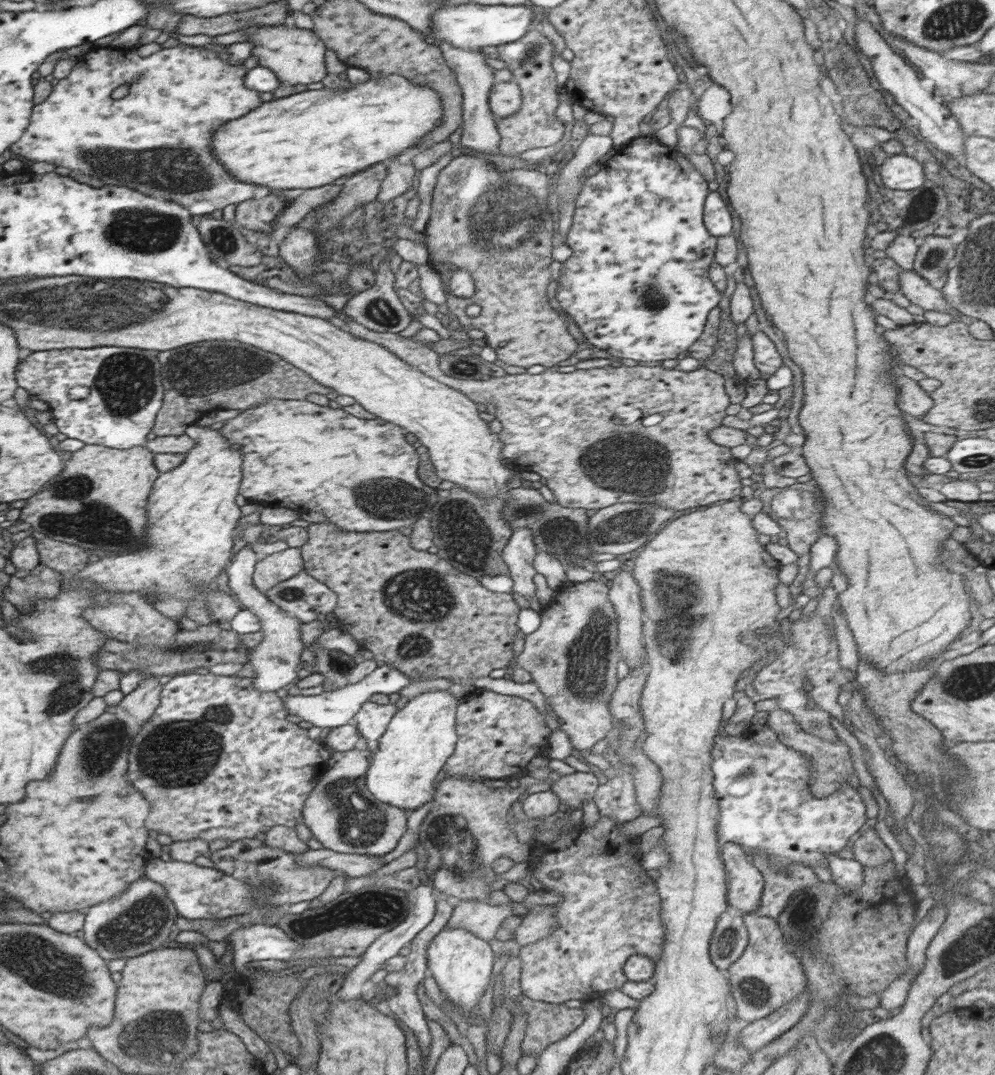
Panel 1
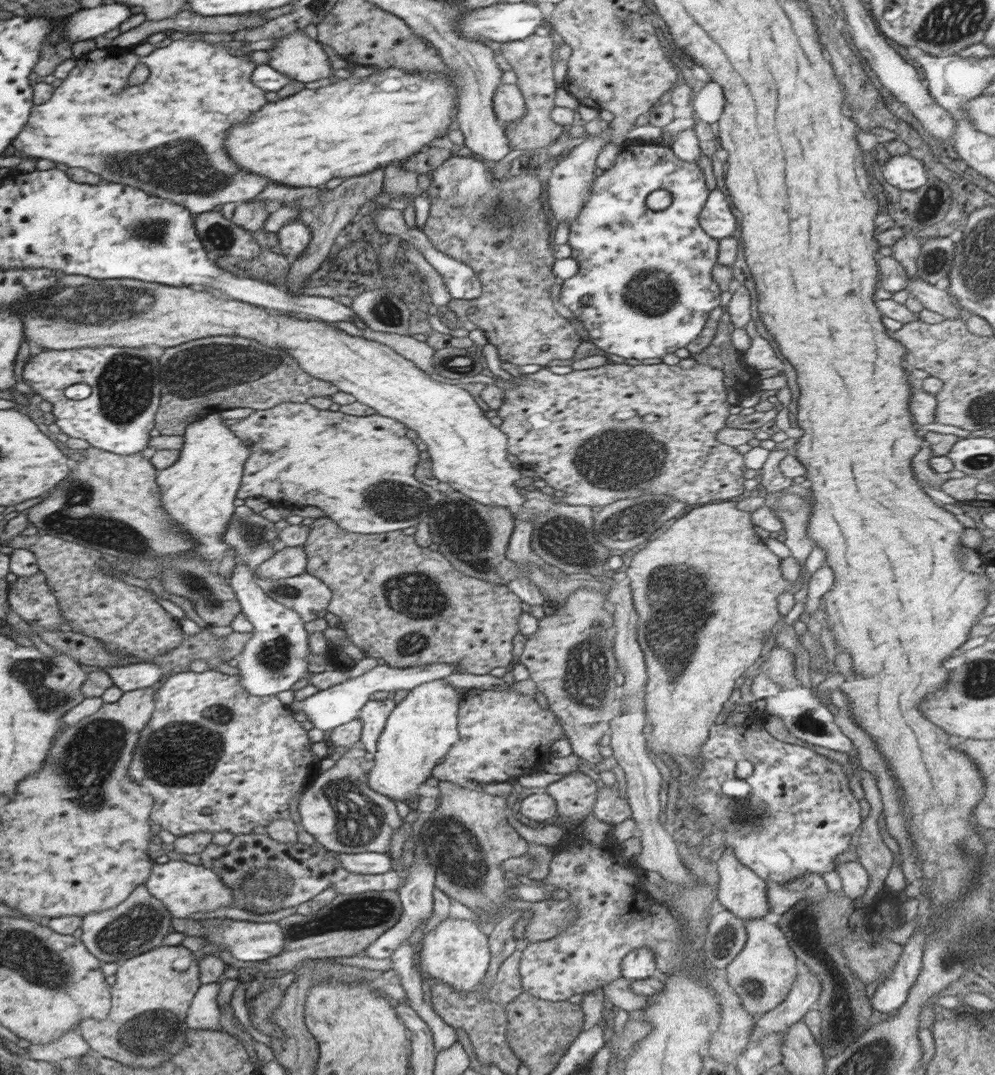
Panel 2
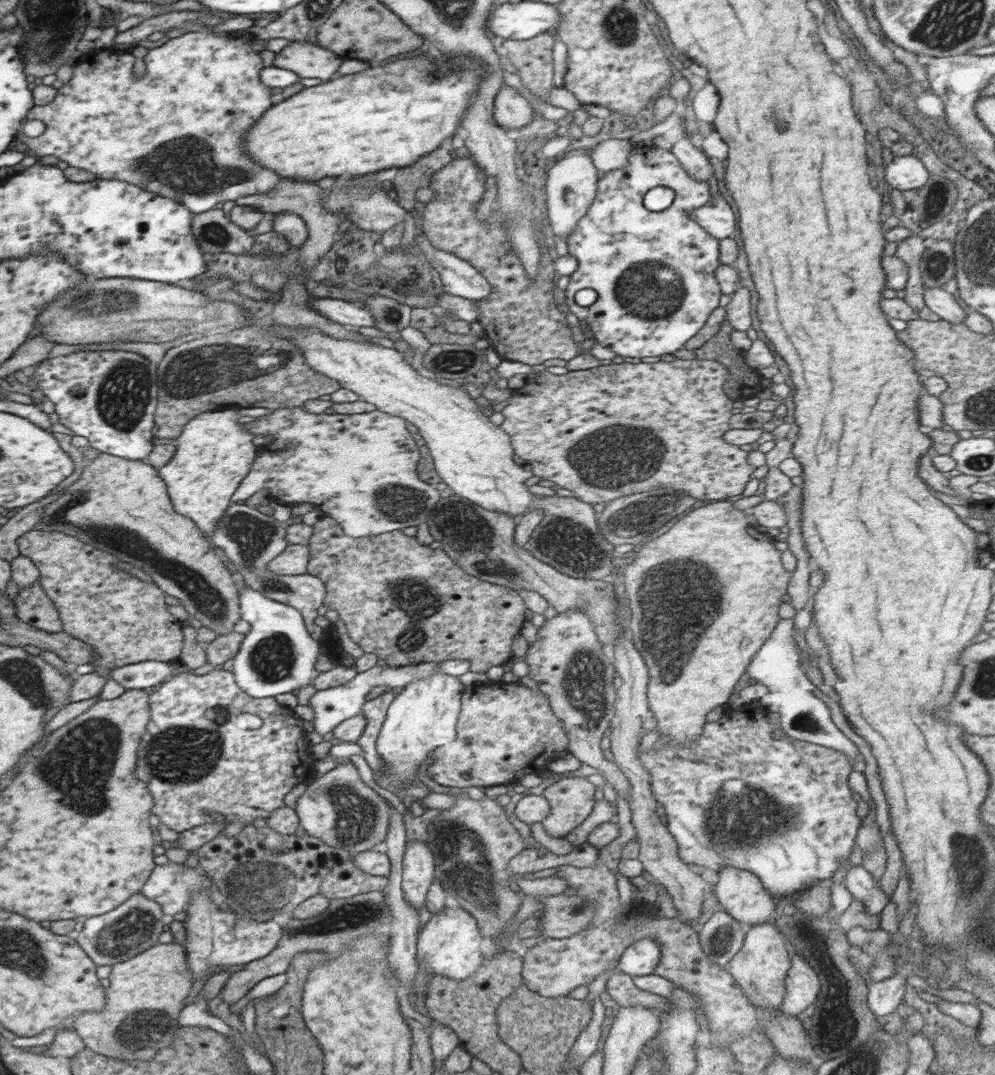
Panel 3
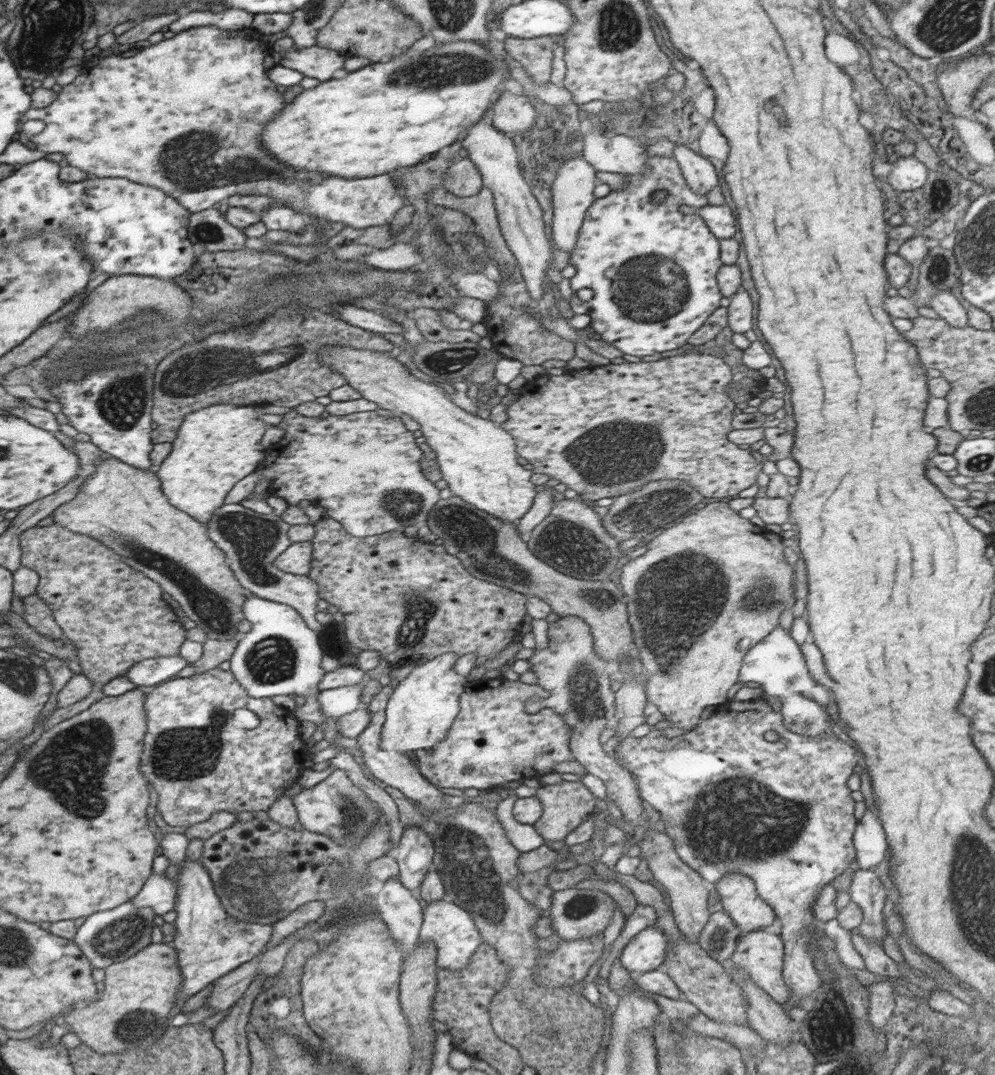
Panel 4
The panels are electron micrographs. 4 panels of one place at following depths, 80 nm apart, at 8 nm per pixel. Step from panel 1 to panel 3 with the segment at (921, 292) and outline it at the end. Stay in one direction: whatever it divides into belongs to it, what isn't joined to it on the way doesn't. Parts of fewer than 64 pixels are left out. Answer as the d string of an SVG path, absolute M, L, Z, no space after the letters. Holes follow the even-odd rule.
M941 287L924 288L923 298L925 306L949 323L964 323L967 317L956 298Z

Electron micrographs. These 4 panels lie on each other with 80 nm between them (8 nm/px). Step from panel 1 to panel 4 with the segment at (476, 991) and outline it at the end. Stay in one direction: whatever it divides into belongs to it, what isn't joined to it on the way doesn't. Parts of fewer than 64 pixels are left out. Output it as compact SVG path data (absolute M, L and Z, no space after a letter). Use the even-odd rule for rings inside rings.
M436 900L428 902L423 911L423 923L419 932L420 941L431 940L436 948L438 968L460 971L467 968L469 961L482 943L480 933L469 912L457 904Z

